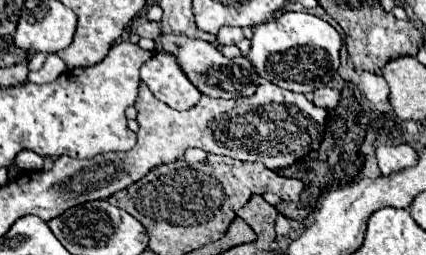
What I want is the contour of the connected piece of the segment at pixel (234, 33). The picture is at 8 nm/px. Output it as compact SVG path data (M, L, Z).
M221 27L219 33L217 33L217 41L219 41L221 45L235 45L235 43L239 43L241 39L245 39L241 27Z

